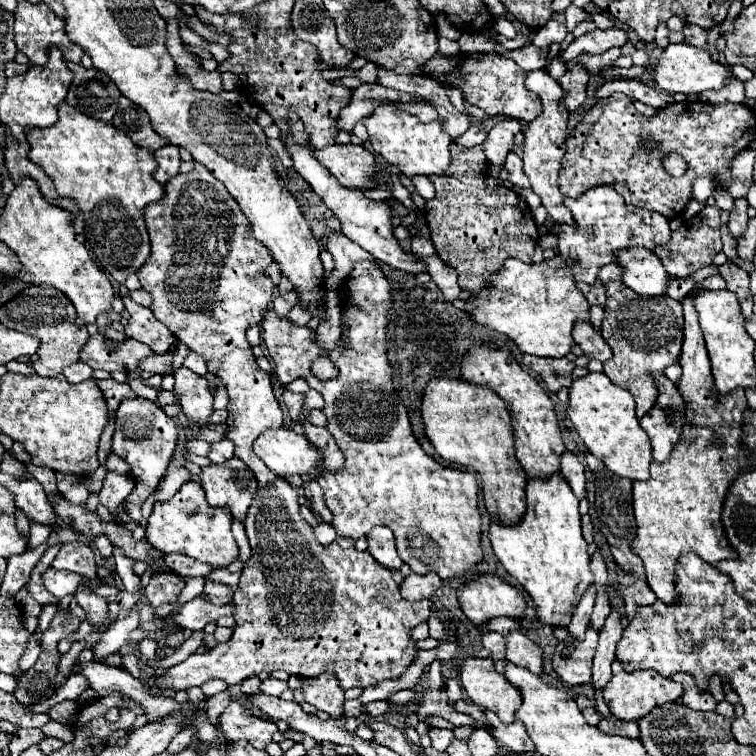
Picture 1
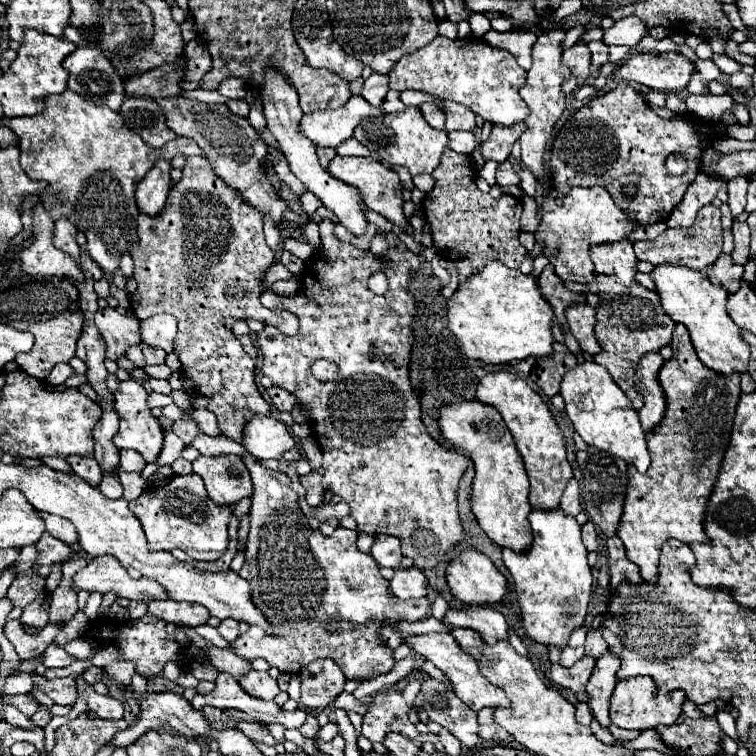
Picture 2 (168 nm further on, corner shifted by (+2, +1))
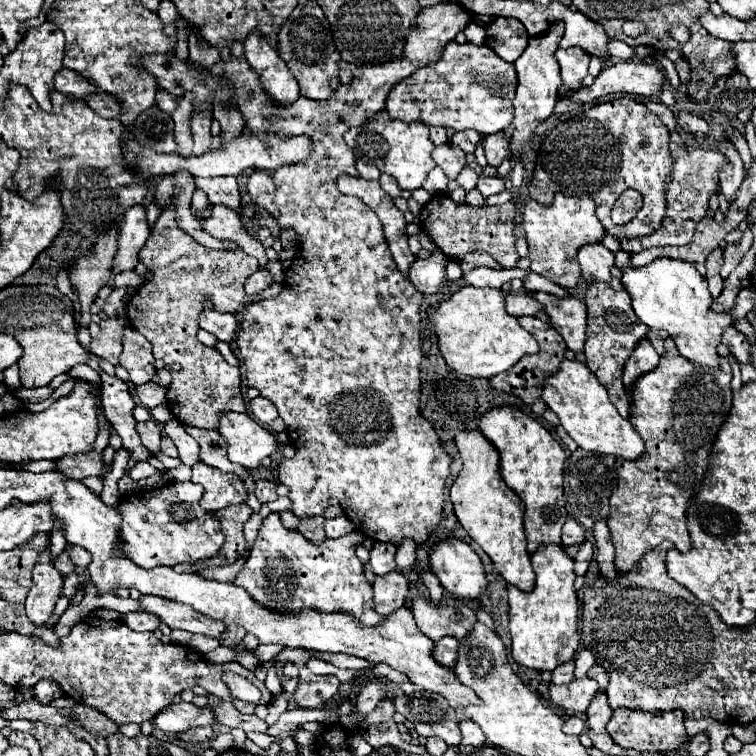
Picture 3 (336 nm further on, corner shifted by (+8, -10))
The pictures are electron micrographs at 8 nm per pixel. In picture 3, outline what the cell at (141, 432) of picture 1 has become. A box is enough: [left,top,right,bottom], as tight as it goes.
[100,372,150,460]

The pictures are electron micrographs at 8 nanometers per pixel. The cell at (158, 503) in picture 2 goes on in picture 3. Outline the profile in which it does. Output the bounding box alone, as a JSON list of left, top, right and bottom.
[118,482,224,568]

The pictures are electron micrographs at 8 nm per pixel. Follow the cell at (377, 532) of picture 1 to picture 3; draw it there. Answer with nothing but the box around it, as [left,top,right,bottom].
[370,542,396,576]

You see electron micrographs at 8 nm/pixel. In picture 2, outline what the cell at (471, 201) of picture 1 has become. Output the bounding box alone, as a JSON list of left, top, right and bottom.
[424,149,528,273]

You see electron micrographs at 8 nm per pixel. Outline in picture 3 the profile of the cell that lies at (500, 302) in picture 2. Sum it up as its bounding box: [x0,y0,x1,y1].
[436,286,540,378]

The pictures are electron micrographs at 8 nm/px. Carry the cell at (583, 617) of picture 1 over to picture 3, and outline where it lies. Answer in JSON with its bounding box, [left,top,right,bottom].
[552,660,574,684]

